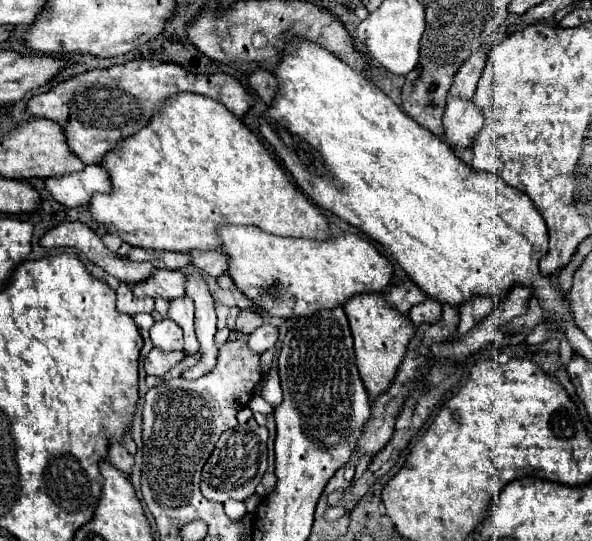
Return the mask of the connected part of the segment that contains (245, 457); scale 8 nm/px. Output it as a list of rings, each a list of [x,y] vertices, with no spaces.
[[[244,424],[224,432],[202,470],[200,490],[204,492],[204,496],[208,496],[208,500],[212,502],[226,502],[228,498],[246,500],[248,496],[252,496],[266,472],[266,440],[268,430],[264,426],[252,430],[248,424]]]

